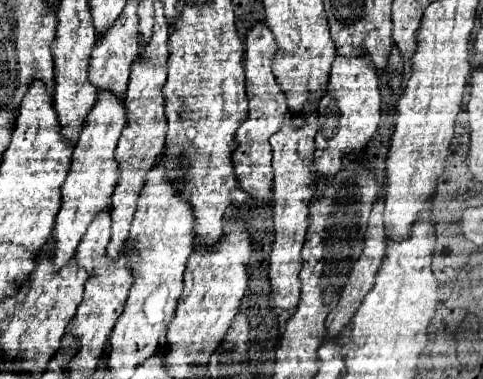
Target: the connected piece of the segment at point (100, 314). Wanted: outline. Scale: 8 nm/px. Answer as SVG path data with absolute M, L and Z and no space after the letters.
M123 252L119 256L119 260L115 260L115 262L107 262L107 258L101 256L93 274L89 274L89 280L85 282L83 302L77 308L77 314L69 328L69 332L79 340L79 350L83 350L83 352L89 350L97 356L103 354L109 334L111 334L117 318L121 316L123 302L127 300L129 288L131 288L131 270L127 270L127 252Z

